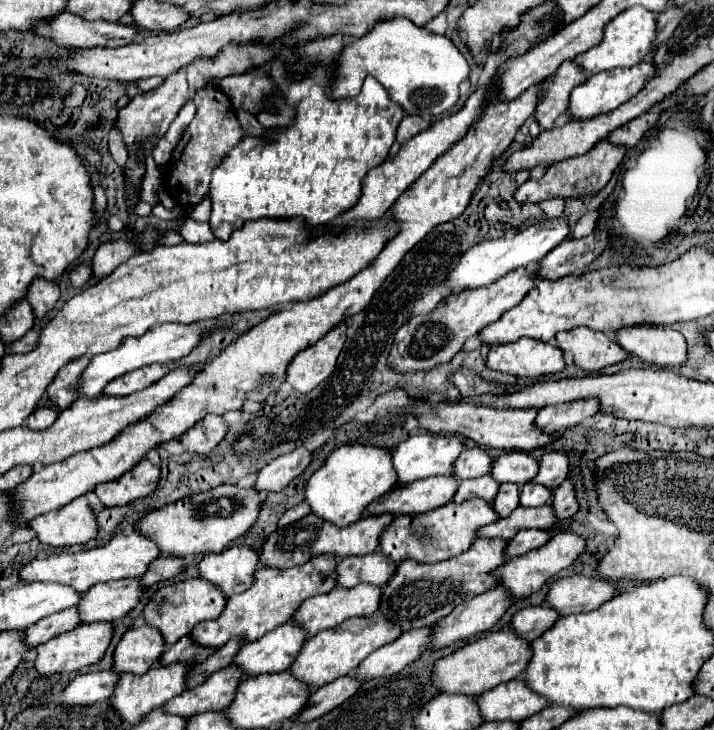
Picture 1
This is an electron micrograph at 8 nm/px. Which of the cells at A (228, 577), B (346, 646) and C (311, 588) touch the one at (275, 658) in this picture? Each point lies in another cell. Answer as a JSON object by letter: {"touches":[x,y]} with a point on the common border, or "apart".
{"A":"apart","B":{"touches":[297,654]},"C":{"touches":[265,633]}}

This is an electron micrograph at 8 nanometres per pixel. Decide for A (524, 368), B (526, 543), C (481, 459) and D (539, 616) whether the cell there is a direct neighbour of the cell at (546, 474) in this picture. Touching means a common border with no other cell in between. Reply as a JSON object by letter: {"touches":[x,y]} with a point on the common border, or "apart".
{"A":"apart","B":"apart","C":"apart","D":"apart"}

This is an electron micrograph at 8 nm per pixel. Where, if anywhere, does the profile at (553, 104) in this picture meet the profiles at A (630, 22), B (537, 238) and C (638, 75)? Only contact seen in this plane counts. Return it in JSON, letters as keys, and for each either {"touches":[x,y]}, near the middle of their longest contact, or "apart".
{"A":{"touches":[581,68]},"B":"apart","C":{"touches":[573,89]}}

